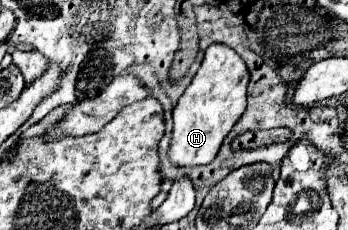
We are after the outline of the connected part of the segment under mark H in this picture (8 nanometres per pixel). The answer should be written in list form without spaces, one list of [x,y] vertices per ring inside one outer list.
[[[211,44],[205,50],[205,58],[173,108],[173,134],[169,144],[169,160],[177,168],[193,168],[209,164],[223,144],[223,138],[231,132],[247,106],[247,82],[249,72],[239,54],[225,44]]]

